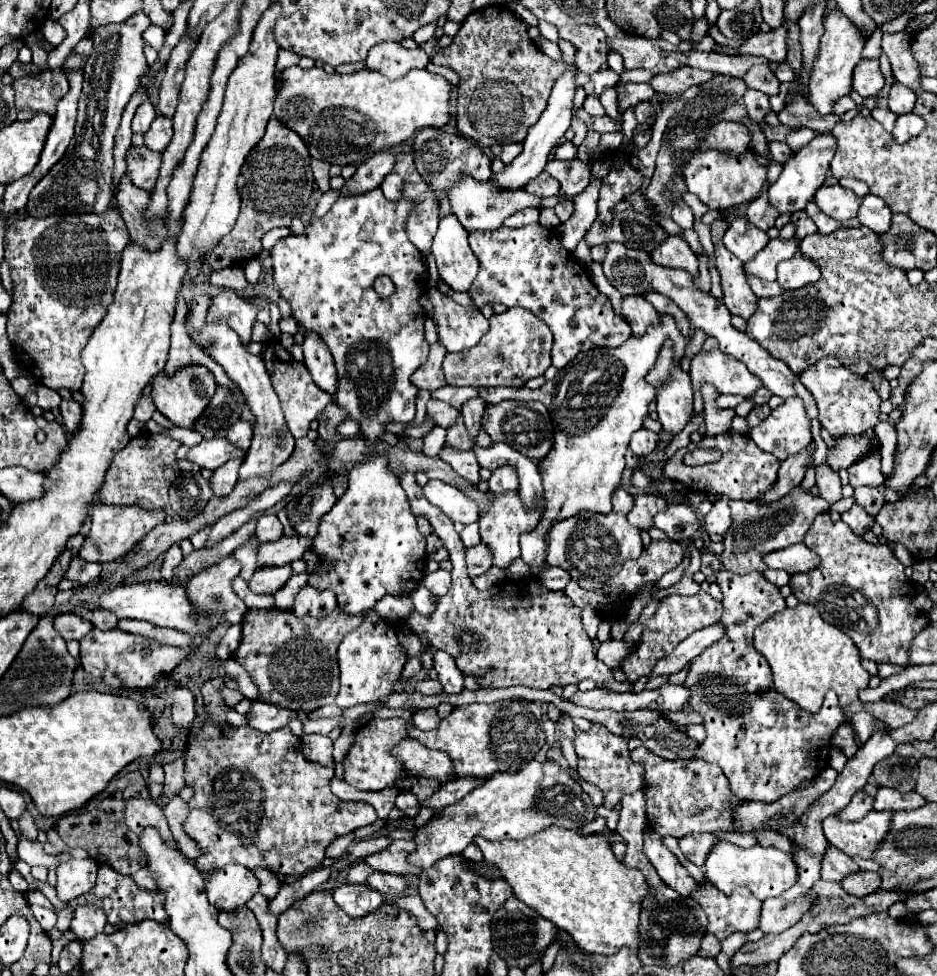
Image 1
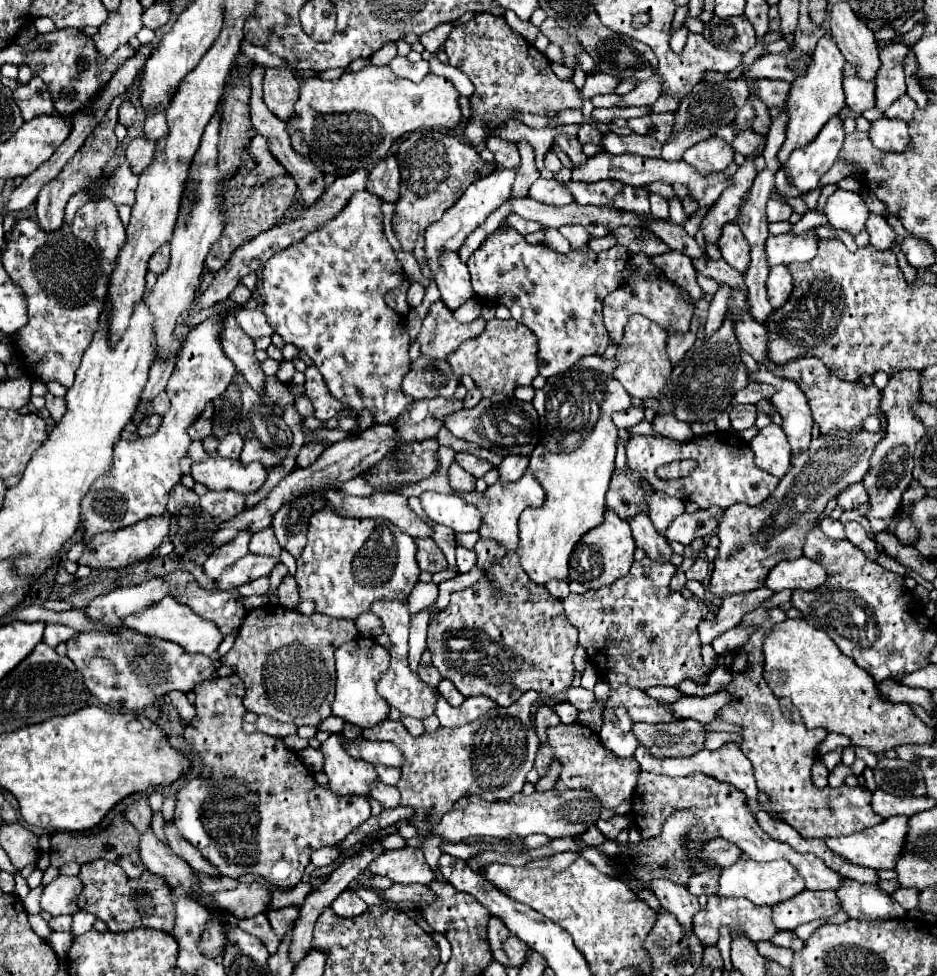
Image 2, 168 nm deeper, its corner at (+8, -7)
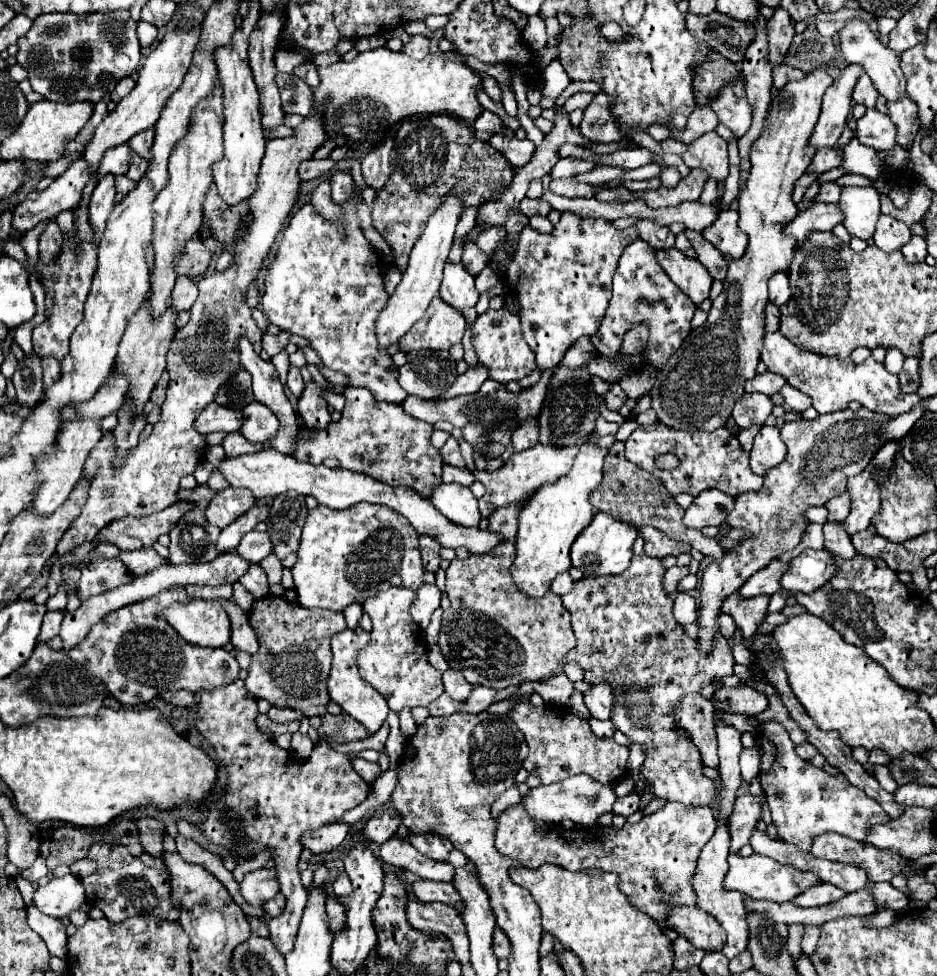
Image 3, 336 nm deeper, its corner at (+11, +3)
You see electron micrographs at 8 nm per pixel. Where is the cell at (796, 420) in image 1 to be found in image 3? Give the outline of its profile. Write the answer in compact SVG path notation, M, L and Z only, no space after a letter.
M763 426L755 436L755 444L751 448L751 470L757 476L765 476L765 472L773 466L779 466L785 460L785 444L779 436L777 426Z

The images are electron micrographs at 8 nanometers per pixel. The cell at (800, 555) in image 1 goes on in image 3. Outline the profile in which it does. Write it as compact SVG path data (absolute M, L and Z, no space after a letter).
M805 550L801 556L791 560L791 568L785 572L785 578L781 578L781 586L789 592L811 594L837 576L837 570L839 568L829 552Z

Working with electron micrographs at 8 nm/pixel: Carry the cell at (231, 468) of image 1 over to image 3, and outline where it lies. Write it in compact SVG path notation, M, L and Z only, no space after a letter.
M227 488L223 492L219 492L207 506L205 510L205 518L209 520L209 524L225 528L229 526L233 520L237 520L241 514L245 514L251 506L255 504L255 498L249 490L245 488Z

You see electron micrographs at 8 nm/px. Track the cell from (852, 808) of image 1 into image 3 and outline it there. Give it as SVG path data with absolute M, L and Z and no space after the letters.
M775 720L763 722L759 728L759 746L763 748L759 782L767 798L773 824L781 840L797 846L801 852L811 852L813 838L823 832L837 832L841 836L863 842L875 824L885 824L889 814L863 790L849 784L845 776L829 776L821 768L809 766L795 754L795 744L789 732Z

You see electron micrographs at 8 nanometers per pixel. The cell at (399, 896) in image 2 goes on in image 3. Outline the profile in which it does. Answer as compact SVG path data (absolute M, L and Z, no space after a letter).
M421 880L413 884L413 894L421 900L421 902L441 902L447 904L451 908L455 908L457 912L465 910L465 904L459 896L459 892L455 890L455 886L451 882L433 882L433 880Z

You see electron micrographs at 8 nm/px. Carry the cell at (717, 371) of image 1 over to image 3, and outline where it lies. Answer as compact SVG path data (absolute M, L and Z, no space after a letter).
M765 372L765 374L757 374L753 380L745 382L745 390L747 392L761 392L761 394L777 394L781 388L785 386L785 378L773 372Z

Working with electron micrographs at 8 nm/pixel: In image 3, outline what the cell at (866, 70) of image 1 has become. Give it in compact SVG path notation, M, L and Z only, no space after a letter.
M861 74L855 90L853 90L853 102L857 104L863 104L867 108L875 108L875 102L877 102L877 90L873 88L873 82L869 80L867 74Z

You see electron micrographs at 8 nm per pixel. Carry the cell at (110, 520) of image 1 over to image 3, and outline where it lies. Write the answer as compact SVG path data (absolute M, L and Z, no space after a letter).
M181 500L169 508L153 514L153 516L147 516L147 518L125 516L125 518L113 520L109 526L105 526L95 540L97 542L111 542L119 550L149 548L151 544L157 542L157 538L161 534L169 534L171 528L189 510L193 510L193 504Z

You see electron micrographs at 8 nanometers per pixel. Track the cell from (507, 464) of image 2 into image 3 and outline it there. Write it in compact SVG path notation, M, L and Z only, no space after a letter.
M529 416L527 420L523 420L517 430L513 432L513 446L515 446L515 452L519 450L525 450L529 446L535 446L539 442L539 420L537 416Z

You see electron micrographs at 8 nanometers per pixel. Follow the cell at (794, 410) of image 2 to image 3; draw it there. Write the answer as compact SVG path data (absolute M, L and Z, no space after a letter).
M785 384L785 386L781 388L781 394L785 396L785 402L787 402L791 408L799 410L799 412L803 412L803 410L807 410L807 408L811 406L811 398L809 398L807 394L795 390L795 388L789 386L789 384Z

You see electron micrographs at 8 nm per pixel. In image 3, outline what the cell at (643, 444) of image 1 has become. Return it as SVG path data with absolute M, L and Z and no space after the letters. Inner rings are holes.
M659 422L651 426L639 426L625 442L625 458L661 478L665 488L673 496L679 496L683 492L697 496L709 488L717 488L725 494L727 492L743 494L749 490L757 490L763 484L763 478L755 476L749 468L749 454L741 448L739 440L731 436L725 428L719 428L715 432L681 432L665 428ZM659 454L677 454L679 466L675 470L659 470L655 466L655 458Z

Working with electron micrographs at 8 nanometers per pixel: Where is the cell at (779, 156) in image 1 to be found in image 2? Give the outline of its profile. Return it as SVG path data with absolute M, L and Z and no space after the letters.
M746 130L746 132L736 134L736 138L734 138L732 146L734 146L734 150L736 150L736 152L740 152L742 156L750 158L750 156L760 148L760 144L762 144L762 142L764 142L764 138L762 138L760 134L754 134L752 130Z

